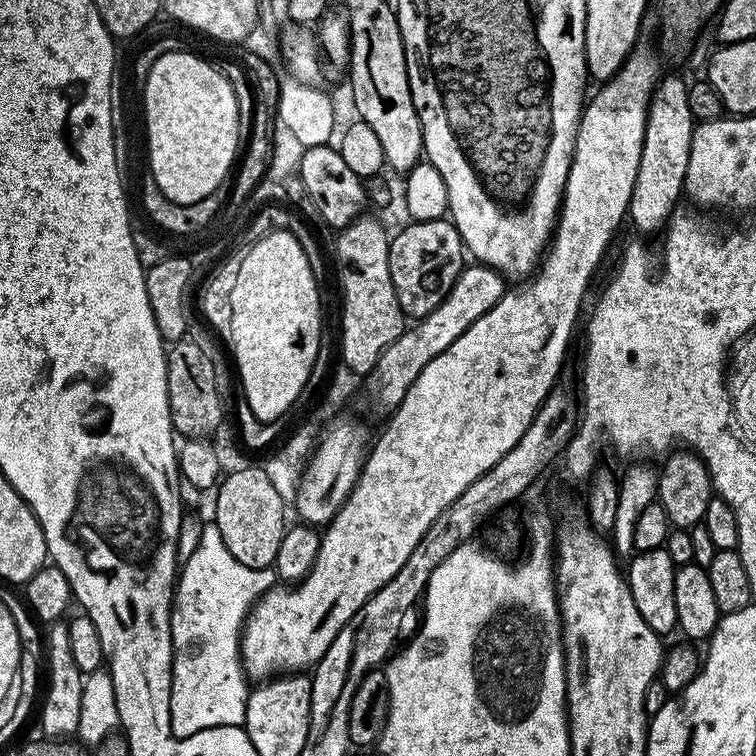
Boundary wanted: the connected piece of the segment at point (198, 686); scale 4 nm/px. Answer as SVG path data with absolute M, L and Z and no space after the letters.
M214 520L203 523L200 542L197 549L183 561L184 569L179 569L178 579L174 584L174 603L172 605L172 693L170 694L170 726L172 727L172 735L177 740L187 740L189 738L199 737L199 732L204 732L207 728L221 728L227 730L229 728L241 727L244 723L244 715L246 714L246 702L250 691L250 680L244 670L244 662L240 658L240 638L244 631L244 621L248 618L248 613L252 611L257 600L264 593L269 592L277 583L278 577L272 568L251 568L250 566L242 566L242 562L238 562L238 558L234 558L234 554L230 554L230 550L226 546L226 542L222 538L221 531Z

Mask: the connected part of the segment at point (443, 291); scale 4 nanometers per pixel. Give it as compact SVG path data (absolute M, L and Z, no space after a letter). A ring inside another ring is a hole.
M451 219L422 220L409 223L409 228L404 228L400 233L391 237L388 245L388 261L390 262L390 278L396 291L396 297L400 303L400 311L405 317L423 318L428 316L442 301L454 286L461 272L466 267L466 249L458 230Z

